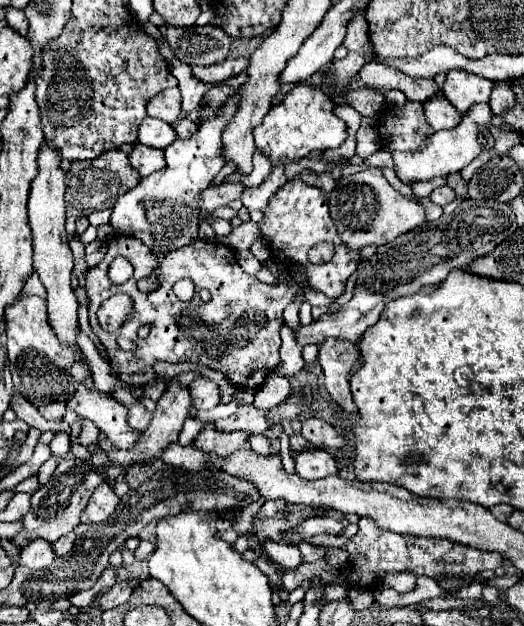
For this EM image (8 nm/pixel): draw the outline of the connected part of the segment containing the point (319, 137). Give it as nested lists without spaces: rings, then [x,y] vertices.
[[[306,84],[296,86],[290,94],[286,94],[286,98],[284,98],[278,106],[272,106],[272,108],[270,108],[270,112],[264,116],[264,122],[252,130],[252,136],[254,136],[256,150],[258,150],[260,154],[268,156],[268,160],[270,160],[270,164],[272,164],[272,172],[270,172],[270,176],[268,176],[260,186],[256,186],[256,188],[246,188],[246,190],[244,190],[242,202],[244,202],[244,206],[246,206],[248,210],[264,210],[264,208],[268,206],[268,200],[272,198],[272,194],[288,180],[288,178],[286,178],[286,172],[284,172],[284,166],[286,166],[286,164],[298,162],[300,158],[306,158],[310,152],[324,152],[324,150],[338,148],[338,146],[346,140],[346,124],[332,114],[332,108],[334,108],[334,104],[332,104],[330,96],[326,96],[326,94],[320,92],[320,90],[310,88],[310,86],[306,86]]]

